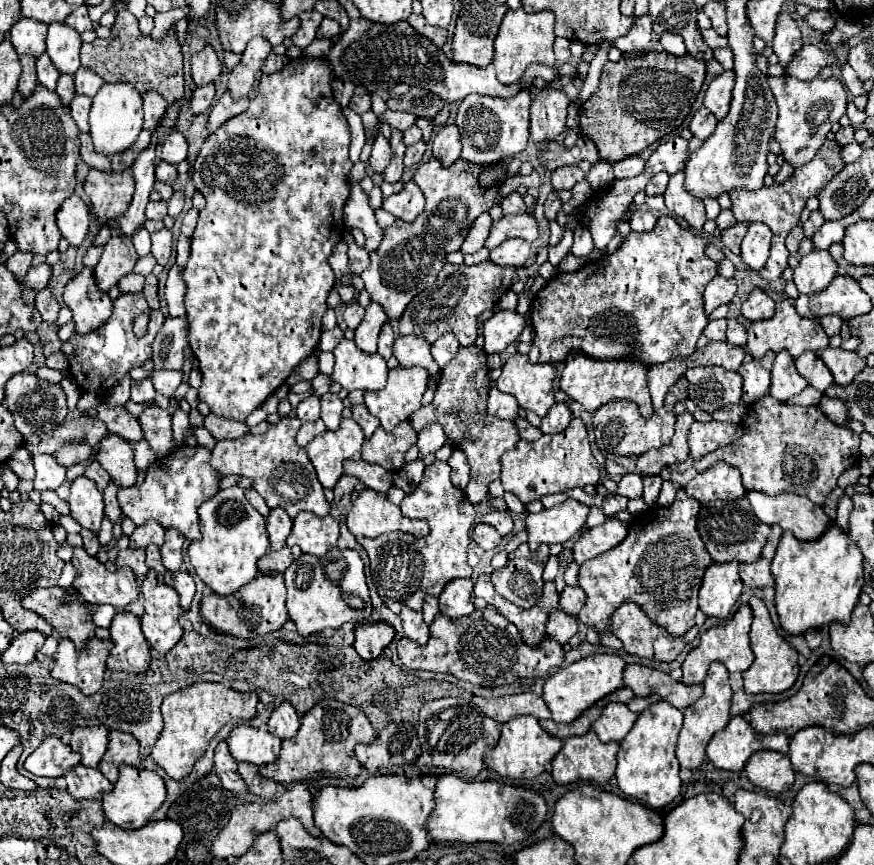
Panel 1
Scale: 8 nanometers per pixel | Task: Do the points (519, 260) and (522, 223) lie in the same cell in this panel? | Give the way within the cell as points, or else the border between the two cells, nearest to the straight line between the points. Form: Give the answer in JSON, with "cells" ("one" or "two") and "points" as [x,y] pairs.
{"cells":"two","points":[[490,251],[497,248],[505,240],[513,238],[520,238],[531,243]]}

